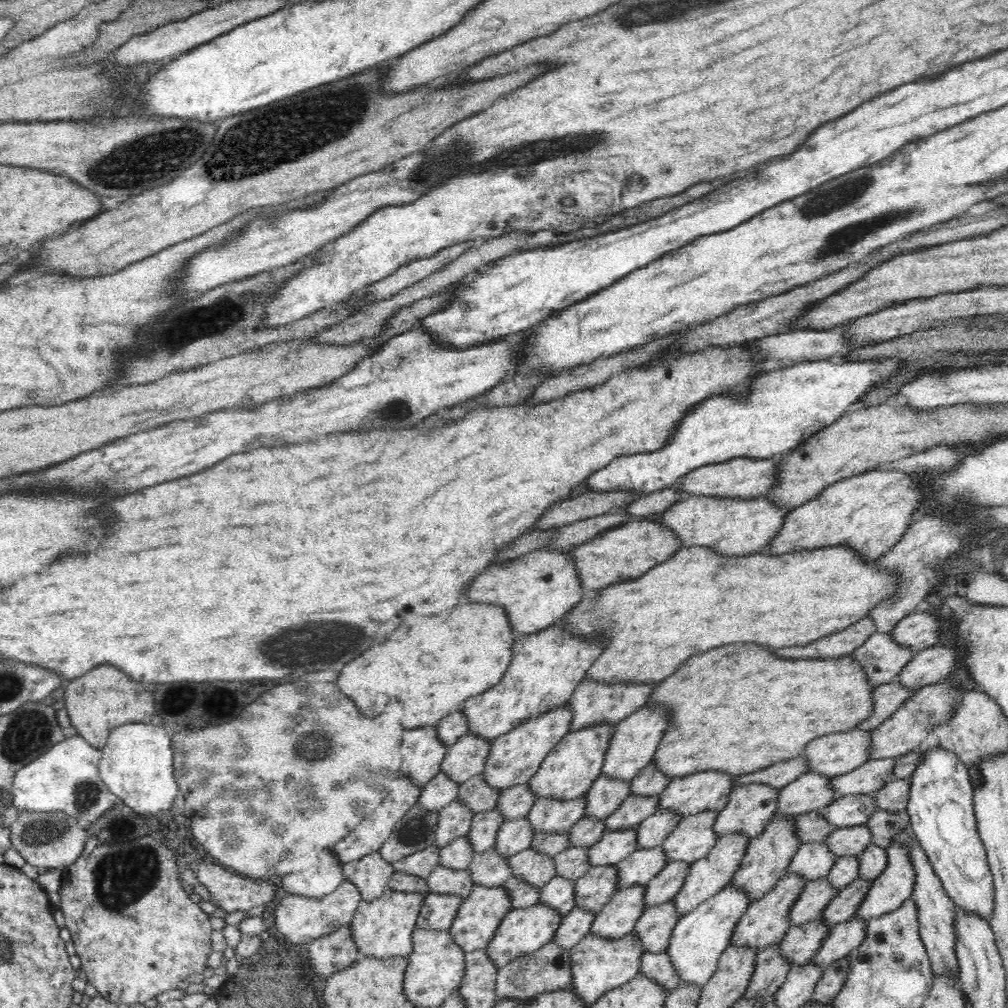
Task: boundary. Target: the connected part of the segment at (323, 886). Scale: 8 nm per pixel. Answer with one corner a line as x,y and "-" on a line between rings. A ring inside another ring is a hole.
332,848
322,849
314,856
312,864
298,870
290,868
286,876
280,876
281,885
288,894
320,898
334,892
344,881
342,866

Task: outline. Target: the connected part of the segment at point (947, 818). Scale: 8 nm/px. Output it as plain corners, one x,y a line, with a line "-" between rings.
932,747
924,750
922,762
918,764
918,769
910,778
910,800
906,806
912,834
917,837
944,890
957,906
964,912
989,920
995,906
994,877
989,867
984,843
979,837
972,798
974,798
974,789
967,766
960,762
953,752
943,748

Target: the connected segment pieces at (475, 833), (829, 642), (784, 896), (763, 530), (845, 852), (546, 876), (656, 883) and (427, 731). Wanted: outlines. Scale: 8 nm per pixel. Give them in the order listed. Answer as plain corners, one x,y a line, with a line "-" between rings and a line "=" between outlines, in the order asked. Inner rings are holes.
496,808
476,813
466,835
474,852
484,852
494,847
502,824
504,824
504,817
=
864,617
858,620
852,627
846,628
834,635
826,636
814,644
796,646
796,648
782,648
776,650
782,658
816,658
829,659
850,655
856,648
860,648
875,633
877,627
874,619
=
786,873
770,892
767,892
760,900
752,902
738,920
734,934
730,938
730,945
752,947
758,950
764,950
767,946
778,944
784,934
791,927
788,922
790,908
794,906
794,900
798,900
800,890
806,886
809,880
804,875
798,873
=
685,496
664,512
660,525
670,528
684,547
710,547
717,554
732,559
759,553
782,531
785,519
792,510
775,506
768,496
748,499
=
866,825
834,828
824,843
837,857
859,855
870,844
870,831
=
524,849
507,858
512,867
512,876
532,885
542,888
556,876
554,859
536,849
=
684,861
666,863
666,866
646,884
644,908
672,900
680,892
680,888
682,888
688,872
690,872
690,866
690,863
=
435,725
406,730
399,750
403,760
399,776
404,775
422,787
440,773
446,752
448,747
438,740

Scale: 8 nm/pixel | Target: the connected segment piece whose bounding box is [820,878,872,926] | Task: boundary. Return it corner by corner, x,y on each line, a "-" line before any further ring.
856,879
848,883
848,886
840,889
838,896
820,912
822,921
834,926
838,923
849,921
854,918
858,906
866,898
866,894
872,888
871,880

